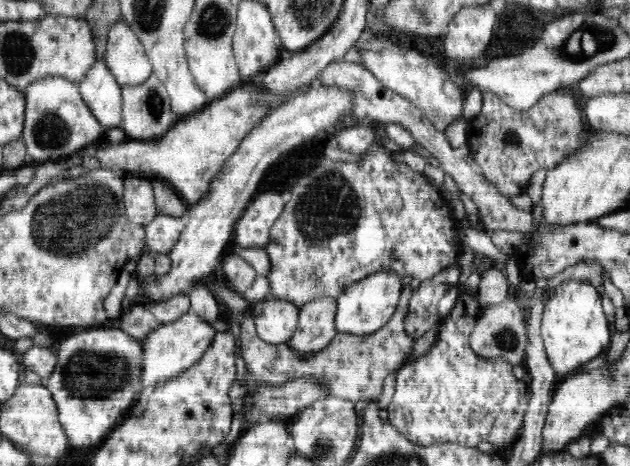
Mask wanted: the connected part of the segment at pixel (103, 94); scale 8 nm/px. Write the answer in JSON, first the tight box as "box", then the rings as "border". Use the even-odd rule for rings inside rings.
{"box":[79,58,121,131],"border":[[[97,58],[80,82],[79,92],[92,115],[106,131],[121,126],[121,87],[102,58]]]}

